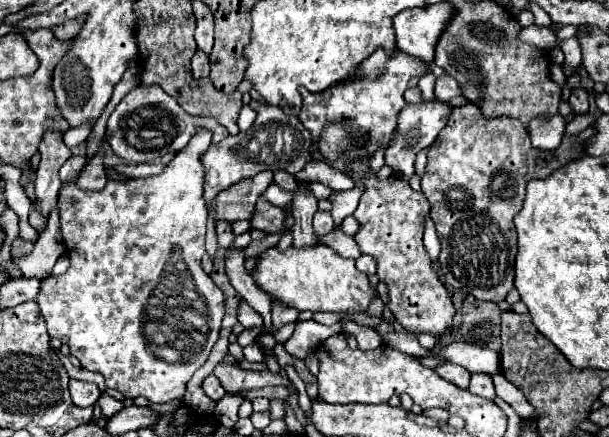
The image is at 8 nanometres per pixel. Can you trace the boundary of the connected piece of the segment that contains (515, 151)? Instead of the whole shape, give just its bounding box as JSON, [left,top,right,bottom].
[421,104,585,300]

